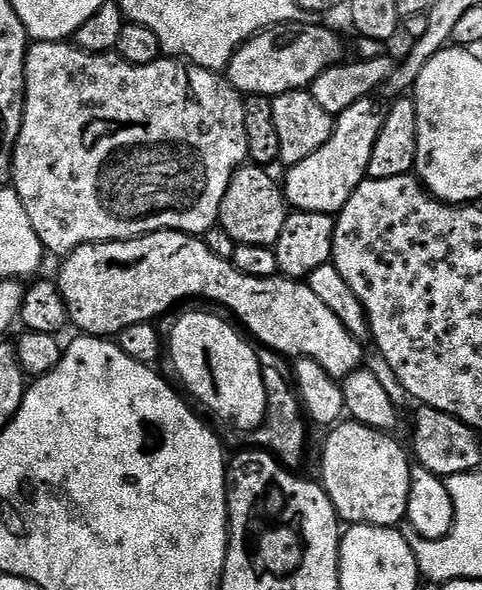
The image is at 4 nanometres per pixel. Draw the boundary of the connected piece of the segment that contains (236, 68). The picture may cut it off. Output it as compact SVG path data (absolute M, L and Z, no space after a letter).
M307 21L272 26L243 43L235 51L225 71L231 87L244 96L259 94L263 98L272 99L290 90L308 89L311 82L321 76L321 72L344 61L342 40L329 27L314 26Z

